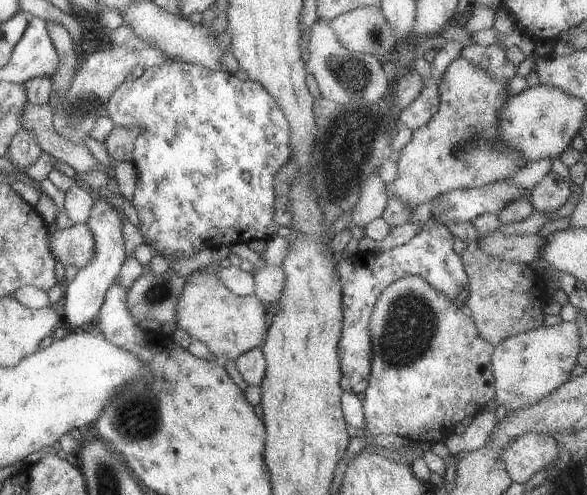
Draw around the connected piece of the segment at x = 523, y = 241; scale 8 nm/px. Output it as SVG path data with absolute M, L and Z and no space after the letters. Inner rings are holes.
M497 229L492 235L487 235L478 241L479 248L486 254L505 263L526 263L530 264L542 256L543 238L539 235L507 235L504 229Z

